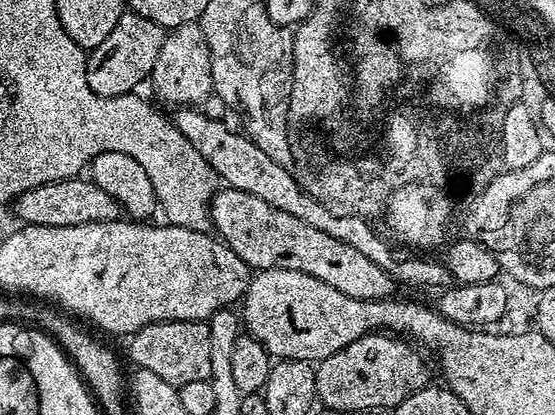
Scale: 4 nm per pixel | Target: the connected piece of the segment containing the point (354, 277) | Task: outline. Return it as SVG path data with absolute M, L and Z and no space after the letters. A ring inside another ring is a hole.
M228 188L212 195L209 203L211 226L225 245L230 246L241 259L254 271L258 270L290 270L291 272L307 272L307 276L315 276L323 280L323 284L331 284L331 288L343 292L343 296L351 296L363 300L388 298L394 293L395 283L379 264L367 260L356 248L350 248L335 240L335 236L327 236L327 232L319 232L319 228L311 228L311 224L303 224L303 220L295 220L295 216L287 216L287 212L279 212L279 208L271 208L267 200L259 200L259 196L251 196L251 192L239 192Z

